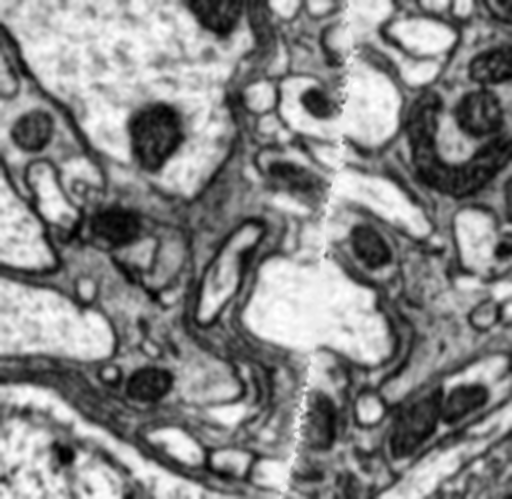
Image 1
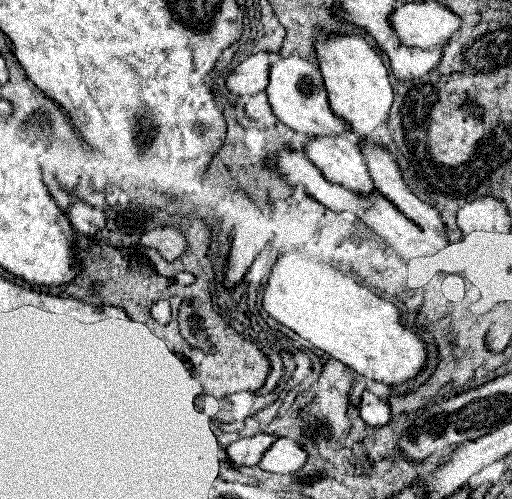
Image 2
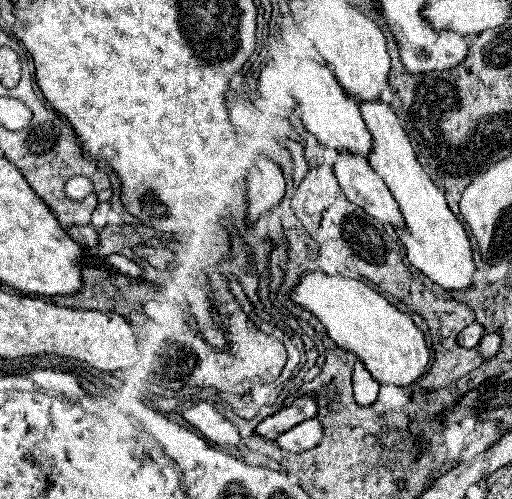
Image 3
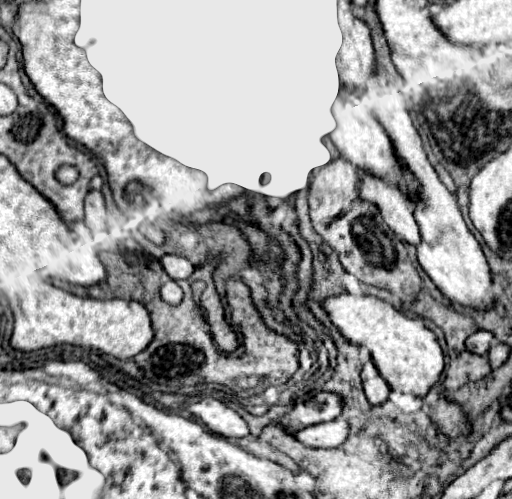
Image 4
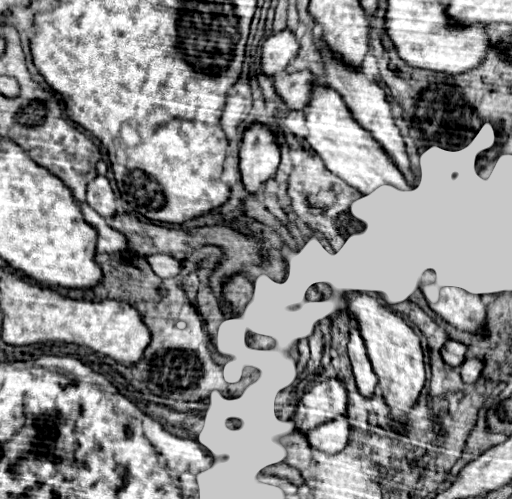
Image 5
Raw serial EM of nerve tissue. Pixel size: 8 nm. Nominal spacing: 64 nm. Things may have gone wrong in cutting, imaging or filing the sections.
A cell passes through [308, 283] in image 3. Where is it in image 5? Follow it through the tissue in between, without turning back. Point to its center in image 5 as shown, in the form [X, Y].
[395, 353]

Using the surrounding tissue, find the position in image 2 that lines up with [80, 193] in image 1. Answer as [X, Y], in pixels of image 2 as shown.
[101, 190]

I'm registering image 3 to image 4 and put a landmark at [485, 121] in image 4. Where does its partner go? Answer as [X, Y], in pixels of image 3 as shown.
[478, 121]

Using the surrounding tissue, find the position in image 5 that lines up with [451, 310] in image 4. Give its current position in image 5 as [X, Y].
[434, 315]

